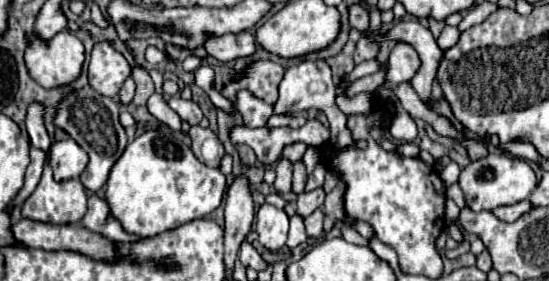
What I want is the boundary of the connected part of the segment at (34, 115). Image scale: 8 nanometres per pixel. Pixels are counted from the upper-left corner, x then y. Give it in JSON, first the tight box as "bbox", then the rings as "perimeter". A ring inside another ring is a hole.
{"bbox":[27,102,51,150],"perimeter":[[[31,102],[29,104],[29,110],[27,110],[27,132],[29,132],[29,138],[31,138],[31,144],[35,148],[41,148],[41,150],[49,150],[51,146],[51,138],[47,134],[47,128],[45,128],[45,122],[43,122],[43,114],[45,114],[45,106],[41,102]]]}

